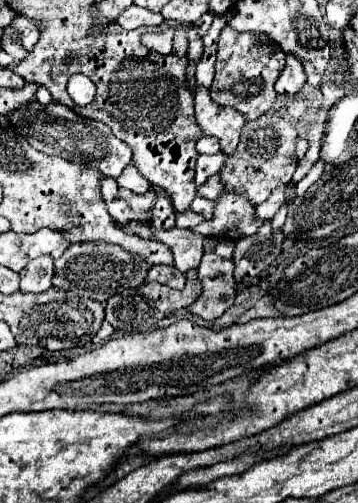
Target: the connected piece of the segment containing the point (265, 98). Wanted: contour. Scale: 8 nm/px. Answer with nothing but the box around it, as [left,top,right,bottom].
[210,27,284,121]

